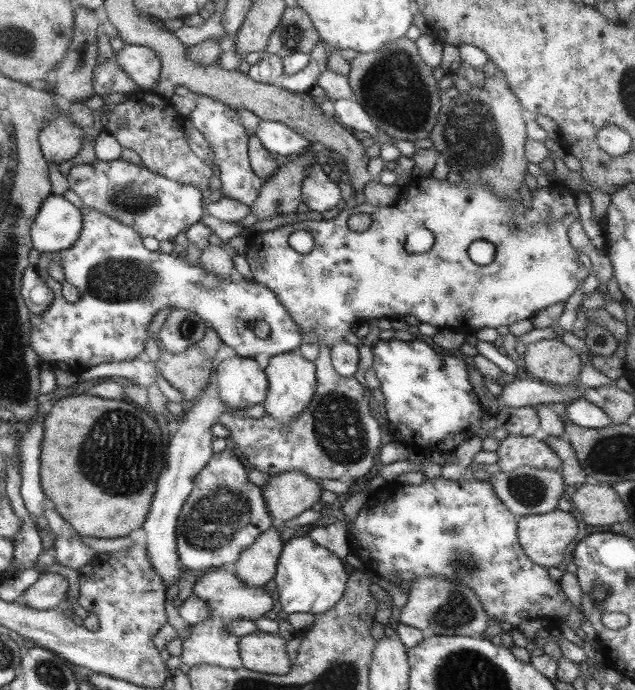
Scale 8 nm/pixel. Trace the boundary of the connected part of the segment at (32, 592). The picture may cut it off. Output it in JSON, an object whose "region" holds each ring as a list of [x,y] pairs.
{"region":[[[42,573],[20,597],[20,602],[36,610],[58,609],[67,600],[68,580],[60,573]]]}

